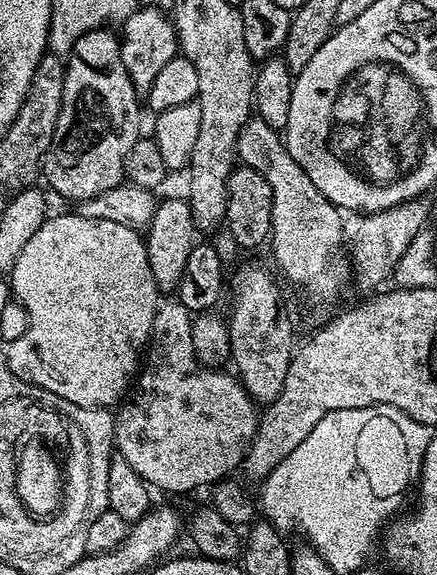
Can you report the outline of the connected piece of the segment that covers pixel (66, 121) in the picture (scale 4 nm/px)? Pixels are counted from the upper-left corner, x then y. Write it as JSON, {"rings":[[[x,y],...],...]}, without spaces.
{"rings":[[[110,28],[94,29],[85,34],[73,47],[71,56],[66,58],[63,70],[63,102],[57,115],[57,127],[53,131],[53,143],[43,156],[42,176],[63,197],[68,197],[72,203],[89,199],[93,195],[101,195],[101,191],[120,184],[124,180],[123,157],[127,153],[128,142],[118,141],[113,134],[107,133],[103,141],[95,145],[99,154],[92,159],[95,169],[107,169],[104,177],[95,177],[92,181],[75,181],[75,169],[71,166],[71,145],[79,141],[75,132],[79,125],[86,123],[90,117],[104,117],[103,125],[111,129],[115,125],[114,117],[123,121],[127,117],[127,100],[133,97],[131,81],[127,77],[125,67],[119,54],[120,38],[111,34]]]}

